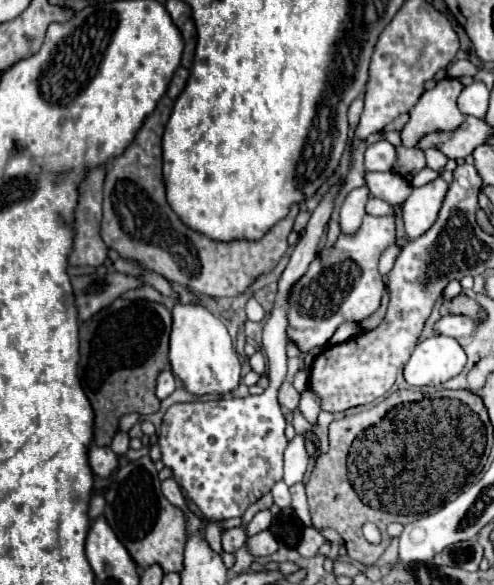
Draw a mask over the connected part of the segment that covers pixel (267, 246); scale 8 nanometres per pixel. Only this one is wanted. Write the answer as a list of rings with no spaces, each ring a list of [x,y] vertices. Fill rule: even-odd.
[[[163,96],[135,134],[135,140],[131,142],[135,146],[127,146],[123,154],[111,160],[111,170],[107,172],[103,188],[101,238],[107,248],[117,250],[123,258],[139,260],[171,282],[189,286],[207,296],[237,296],[245,292],[259,274],[269,272],[281,260],[287,250],[287,236],[293,228],[299,206],[291,206],[289,214],[279,220],[261,240],[217,242],[185,226],[167,204],[161,172],[161,138],[171,110],[173,100]]]

